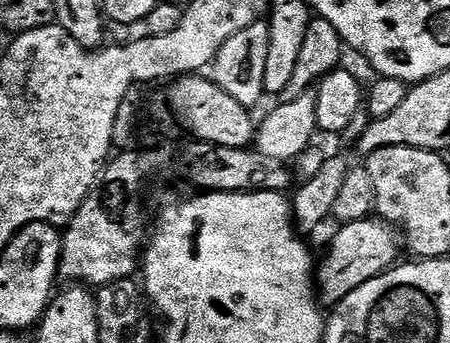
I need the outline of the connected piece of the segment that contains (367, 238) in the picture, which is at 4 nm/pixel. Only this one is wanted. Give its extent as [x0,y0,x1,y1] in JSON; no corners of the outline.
[317,220,401,307]

